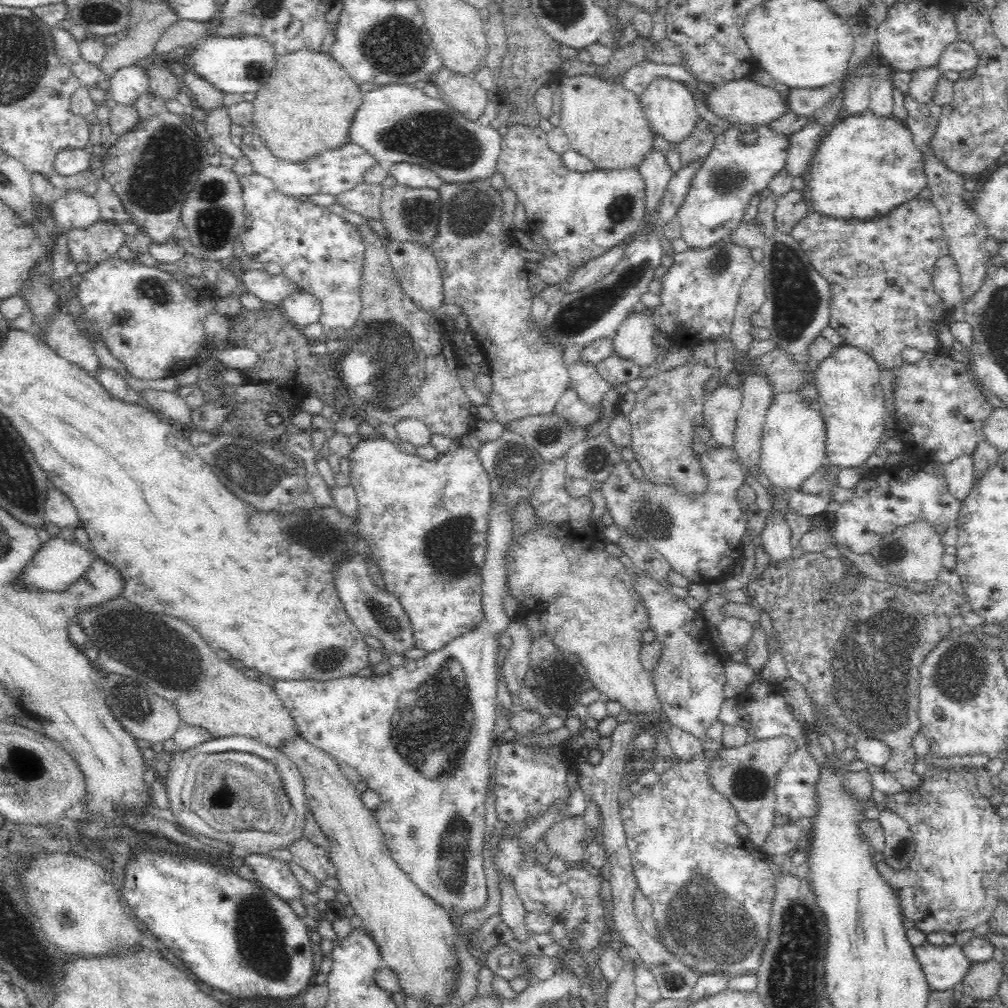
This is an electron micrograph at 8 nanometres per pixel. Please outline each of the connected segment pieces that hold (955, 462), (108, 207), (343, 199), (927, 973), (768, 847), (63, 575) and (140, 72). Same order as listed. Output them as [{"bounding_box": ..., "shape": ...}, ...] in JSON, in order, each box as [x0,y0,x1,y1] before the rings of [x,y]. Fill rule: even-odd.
[{"bounding_box":[942,454,974,500],"shape":[[[961,454],[950,462],[942,464],[949,491],[958,500],[961,500],[970,492],[974,478],[973,458],[970,454]]]},{"bounding_box":[94,179,138,236],"shape":[[[106,179],[98,180],[97,192],[94,198],[101,210],[101,220],[113,222],[125,235],[132,234],[132,236],[136,236],[138,230],[130,222],[128,213],[124,212],[120,199],[118,199],[112,185]]]},{"bounding_box":[336,182,381,218],"shape":[[[360,182],[355,188],[336,196],[336,205],[346,212],[365,218],[378,218],[380,213],[381,187]]]},{"bounding_box":[913,941,972,991],"shape":[[[926,941],[913,947],[913,953],[930,991],[943,991],[956,986],[972,964],[956,944],[936,946]]]},{"bounding_box":[760,821,809,858],"shape":[[[789,821],[783,826],[773,826],[766,840],[760,846],[760,850],[771,858],[776,854],[787,854],[796,850],[802,840],[809,835],[809,830],[795,821]]]},{"bounding_box":[24,537,95,592],"shape":[[[51,537],[24,568],[24,583],[62,592],[88,570],[95,556],[77,541]]]},{"bounding_box":[109,65,149,104],"shape":[[[140,65],[120,68],[110,79],[109,89],[116,104],[132,104],[149,92],[148,71]]]}]

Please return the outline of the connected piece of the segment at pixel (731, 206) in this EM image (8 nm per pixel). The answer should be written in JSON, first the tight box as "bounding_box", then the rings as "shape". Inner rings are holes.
{"bounding_box":[675,124,790,248],"shape":[[[768,124],[734,126],[716,136],[714,147],[696,168],[688,192],[675,215],[681,224],[681,238],[688,248],[706,248],[729,239],[746,218],[746,210],[756,194],[785,169],[790,136],[772,130]],[[756,131],[758,140],[752,146],[741,144],[739,135]]]}

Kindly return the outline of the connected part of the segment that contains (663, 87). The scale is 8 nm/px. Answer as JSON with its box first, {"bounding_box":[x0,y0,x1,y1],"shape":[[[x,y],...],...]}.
{"bounding_box":[639,78,700,145],"shape":[[[660,78],[650,82],[650,86],[639,96],[639,103],[650,131],[669,145],[678,145],[684,143],[696,129],[700,118],[695,107],[697,97],[698,95],[687,90],[682,82]]]}

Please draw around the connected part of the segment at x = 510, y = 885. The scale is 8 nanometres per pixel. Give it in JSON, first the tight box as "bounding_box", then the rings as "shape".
{"bounding_box":[498,871,530,942],"shape":[[[500,871],[498,875],[502,897],[502,900],[500,900],[501,916],[503,921],[510,927],[510,930],[512,930],[514,938],[518,942],[524,942],[530,938],[524,922],[527,910],[518,895],[514,877],[510,873],[506,873],[506,871]]]}

